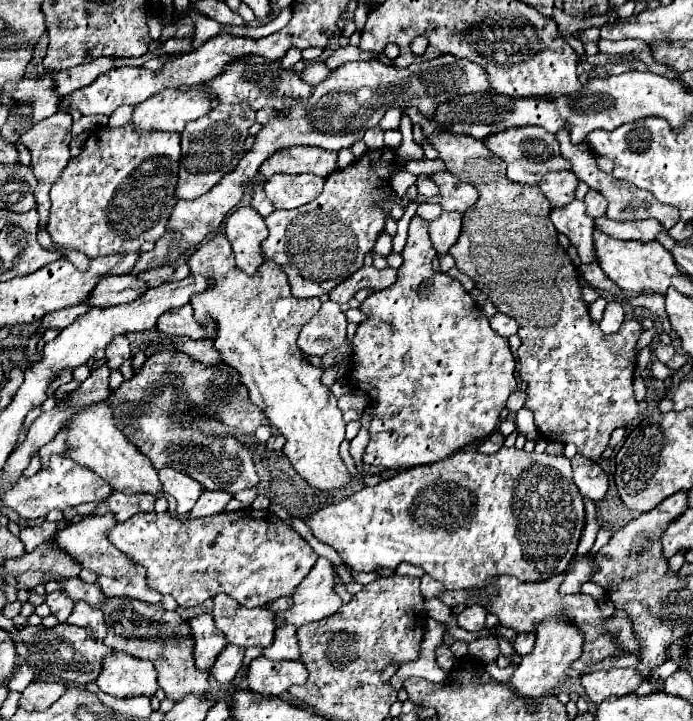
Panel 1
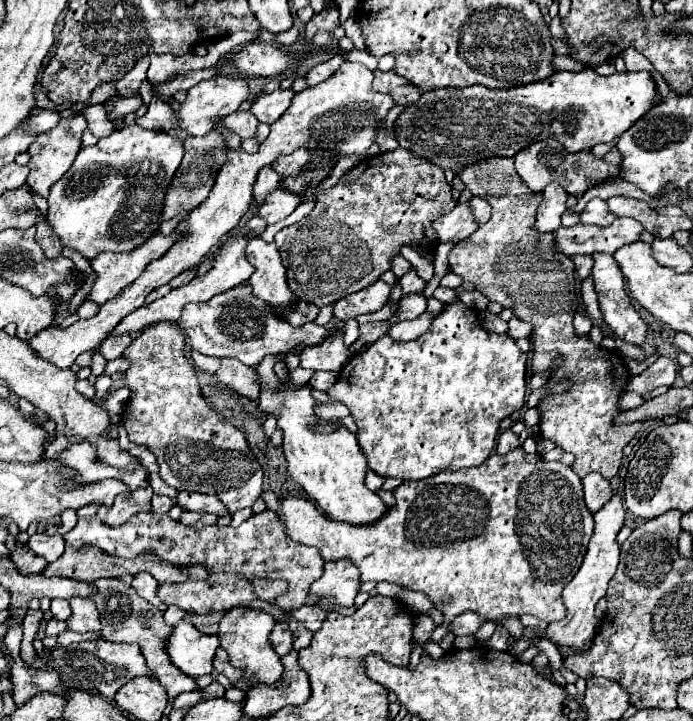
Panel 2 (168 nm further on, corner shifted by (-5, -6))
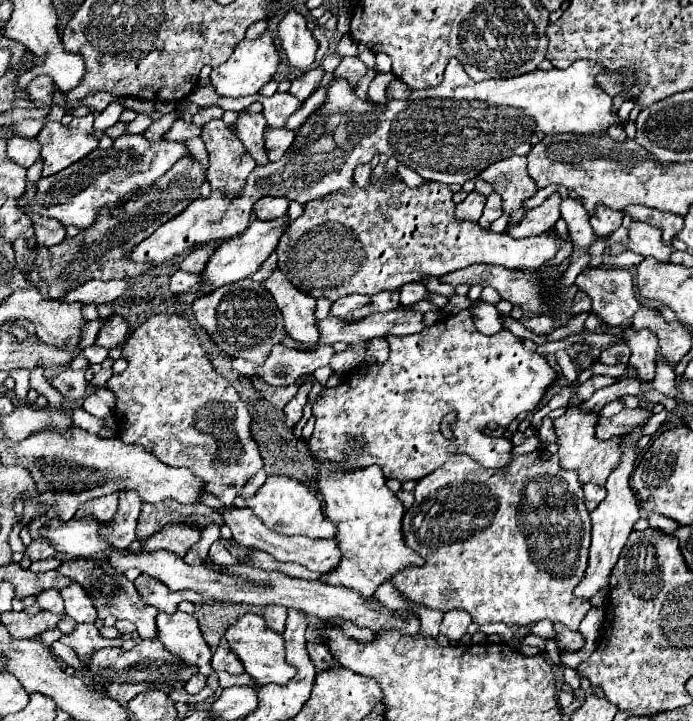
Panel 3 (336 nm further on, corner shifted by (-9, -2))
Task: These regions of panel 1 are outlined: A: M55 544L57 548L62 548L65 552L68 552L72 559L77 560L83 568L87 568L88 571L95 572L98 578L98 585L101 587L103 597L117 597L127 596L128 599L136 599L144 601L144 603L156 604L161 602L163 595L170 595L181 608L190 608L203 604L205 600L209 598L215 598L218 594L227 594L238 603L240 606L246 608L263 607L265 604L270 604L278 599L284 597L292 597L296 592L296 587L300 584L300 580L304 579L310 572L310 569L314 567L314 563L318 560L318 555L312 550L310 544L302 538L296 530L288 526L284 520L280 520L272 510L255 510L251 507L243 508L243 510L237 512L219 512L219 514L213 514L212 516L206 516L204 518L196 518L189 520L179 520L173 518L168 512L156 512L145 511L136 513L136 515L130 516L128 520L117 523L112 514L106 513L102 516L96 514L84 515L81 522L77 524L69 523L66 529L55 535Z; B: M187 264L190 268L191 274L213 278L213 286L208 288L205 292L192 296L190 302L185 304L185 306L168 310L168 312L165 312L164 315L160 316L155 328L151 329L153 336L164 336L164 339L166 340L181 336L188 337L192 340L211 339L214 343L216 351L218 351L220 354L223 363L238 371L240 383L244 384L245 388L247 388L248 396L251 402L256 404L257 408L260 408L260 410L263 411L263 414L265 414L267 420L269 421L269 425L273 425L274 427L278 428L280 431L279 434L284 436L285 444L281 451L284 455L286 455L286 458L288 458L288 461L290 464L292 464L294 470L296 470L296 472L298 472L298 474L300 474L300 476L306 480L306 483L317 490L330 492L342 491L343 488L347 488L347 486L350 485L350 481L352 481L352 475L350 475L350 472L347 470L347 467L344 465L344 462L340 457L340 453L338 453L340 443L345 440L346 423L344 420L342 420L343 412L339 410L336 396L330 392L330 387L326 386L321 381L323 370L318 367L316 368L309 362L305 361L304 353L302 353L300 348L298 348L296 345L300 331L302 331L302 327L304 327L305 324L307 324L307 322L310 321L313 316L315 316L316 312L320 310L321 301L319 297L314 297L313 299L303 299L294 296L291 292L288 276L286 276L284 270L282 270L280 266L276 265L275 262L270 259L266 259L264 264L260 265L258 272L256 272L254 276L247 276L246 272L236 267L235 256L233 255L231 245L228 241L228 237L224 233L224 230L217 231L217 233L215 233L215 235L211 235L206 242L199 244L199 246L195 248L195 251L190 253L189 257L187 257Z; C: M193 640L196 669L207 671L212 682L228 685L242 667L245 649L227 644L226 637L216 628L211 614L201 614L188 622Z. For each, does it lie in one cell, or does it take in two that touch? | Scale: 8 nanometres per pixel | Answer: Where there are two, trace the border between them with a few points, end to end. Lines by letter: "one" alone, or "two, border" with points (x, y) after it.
A: two, border (116, 522), (107, 532), (107, 538), (139, 563), (146, 570), (147, 585), (163, 594)
B: two, border (189, 302), (200, 323), (209, 318), (215, 323), (215, 334), (211, 339)
C: two, border (227, 644), (215, 658), (207, 671)

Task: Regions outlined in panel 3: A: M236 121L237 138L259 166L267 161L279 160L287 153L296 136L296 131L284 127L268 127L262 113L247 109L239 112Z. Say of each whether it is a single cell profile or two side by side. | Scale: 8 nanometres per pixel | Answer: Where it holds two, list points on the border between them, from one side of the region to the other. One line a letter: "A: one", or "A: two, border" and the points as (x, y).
A: two, border (268, 127), (262, 133), (263, 148), (268, 160)

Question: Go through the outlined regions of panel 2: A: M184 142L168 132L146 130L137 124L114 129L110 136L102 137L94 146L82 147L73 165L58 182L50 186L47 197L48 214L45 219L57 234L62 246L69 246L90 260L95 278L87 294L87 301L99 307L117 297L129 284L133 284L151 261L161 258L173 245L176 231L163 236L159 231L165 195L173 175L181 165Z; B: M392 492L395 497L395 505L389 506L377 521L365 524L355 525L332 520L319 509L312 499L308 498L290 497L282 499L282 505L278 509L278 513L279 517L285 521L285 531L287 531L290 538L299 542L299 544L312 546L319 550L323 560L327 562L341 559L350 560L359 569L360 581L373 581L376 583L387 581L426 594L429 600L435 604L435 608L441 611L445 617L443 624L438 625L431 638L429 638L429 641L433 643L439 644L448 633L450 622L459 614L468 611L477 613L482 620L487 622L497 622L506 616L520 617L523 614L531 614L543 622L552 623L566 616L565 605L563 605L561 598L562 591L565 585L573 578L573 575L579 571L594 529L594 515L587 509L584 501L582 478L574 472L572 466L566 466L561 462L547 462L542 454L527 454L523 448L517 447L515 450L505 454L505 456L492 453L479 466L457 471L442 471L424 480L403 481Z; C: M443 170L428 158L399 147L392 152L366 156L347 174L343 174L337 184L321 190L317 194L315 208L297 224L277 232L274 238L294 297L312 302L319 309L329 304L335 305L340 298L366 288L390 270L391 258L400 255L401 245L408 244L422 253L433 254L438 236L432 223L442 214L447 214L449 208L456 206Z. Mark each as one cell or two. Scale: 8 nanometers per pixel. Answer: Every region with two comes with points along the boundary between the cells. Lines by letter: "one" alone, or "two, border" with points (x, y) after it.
A: two, border (158, 231), (134, 249), (127, 252), (105, 250), (91, 261)
B: one
C: one

